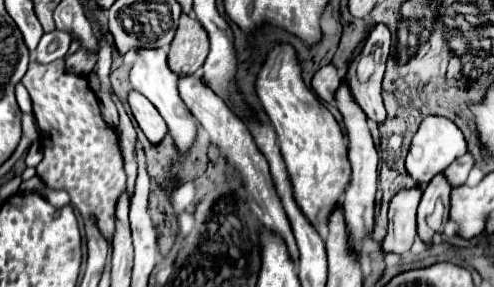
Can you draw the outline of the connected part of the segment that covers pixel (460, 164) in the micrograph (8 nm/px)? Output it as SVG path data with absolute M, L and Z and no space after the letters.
M466 152L462 158L454 160L442 174L444 174L444 178L450 182L450 186L456 188L456 186L462 186L462 184L466 182L468 172L470 172L472 166L474 166L474 160L472 160L472 156Z

